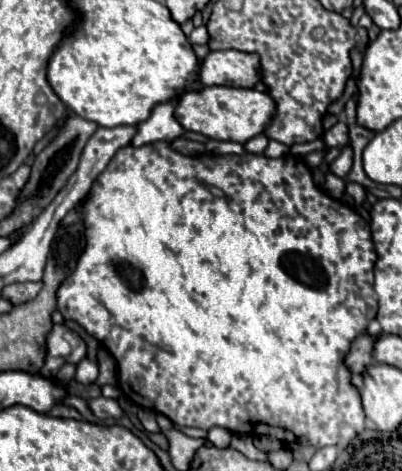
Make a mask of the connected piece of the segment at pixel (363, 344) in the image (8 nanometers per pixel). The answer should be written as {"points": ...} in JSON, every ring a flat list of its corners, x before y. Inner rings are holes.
{"points":[[365,333,365,335,359,335,353,345,351,345,351,351,345,359,345,363,349,365,349,369,353,371,353,379,373,363,373,335,371,333]]}

